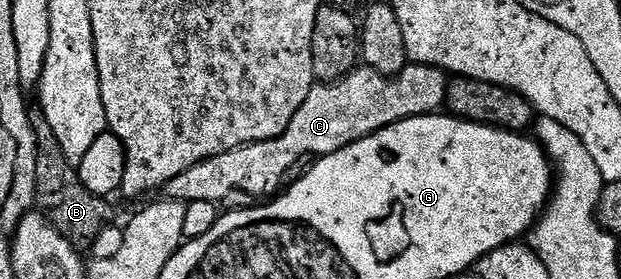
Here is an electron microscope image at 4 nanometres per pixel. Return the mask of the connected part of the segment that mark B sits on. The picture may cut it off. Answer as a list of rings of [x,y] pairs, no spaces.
[[[31,107],[30,117],[34,120],[38,157],[36,158],[36,198],[37,211],[46,217],[72,247],[79,250],[93,249],[100,230],[111,227],[114,212],[110,209],[111,201],[105,196],[92,194],[80,182],[77,167],[60,151],[60,142],[56,142],[56,134],[52,134],[52,126],[48,126],[41,107]]]

